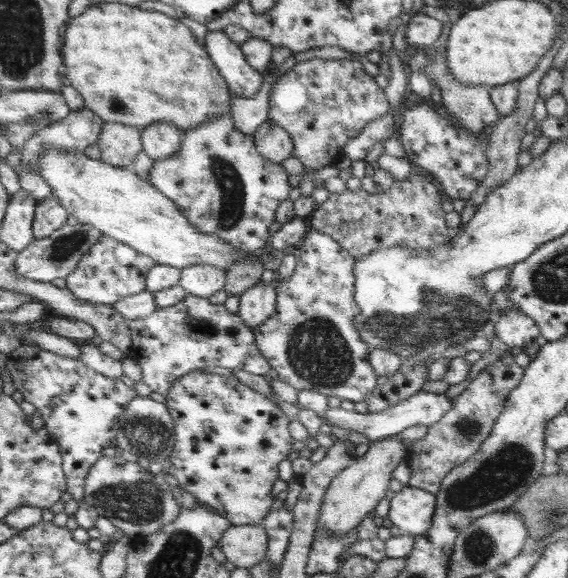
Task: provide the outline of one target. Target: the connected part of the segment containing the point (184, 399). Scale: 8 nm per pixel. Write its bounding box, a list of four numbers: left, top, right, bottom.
[166,371,293,526]

